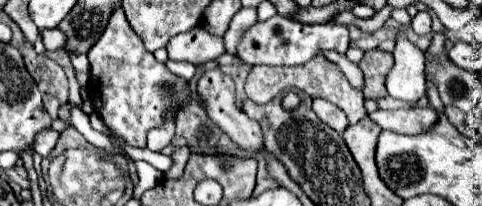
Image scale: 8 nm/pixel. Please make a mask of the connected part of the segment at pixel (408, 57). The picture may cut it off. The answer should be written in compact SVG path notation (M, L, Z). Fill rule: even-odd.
M399 36L393 58L395 64L385 82L389 96L405 102L417 102L425 94L423 52Z

